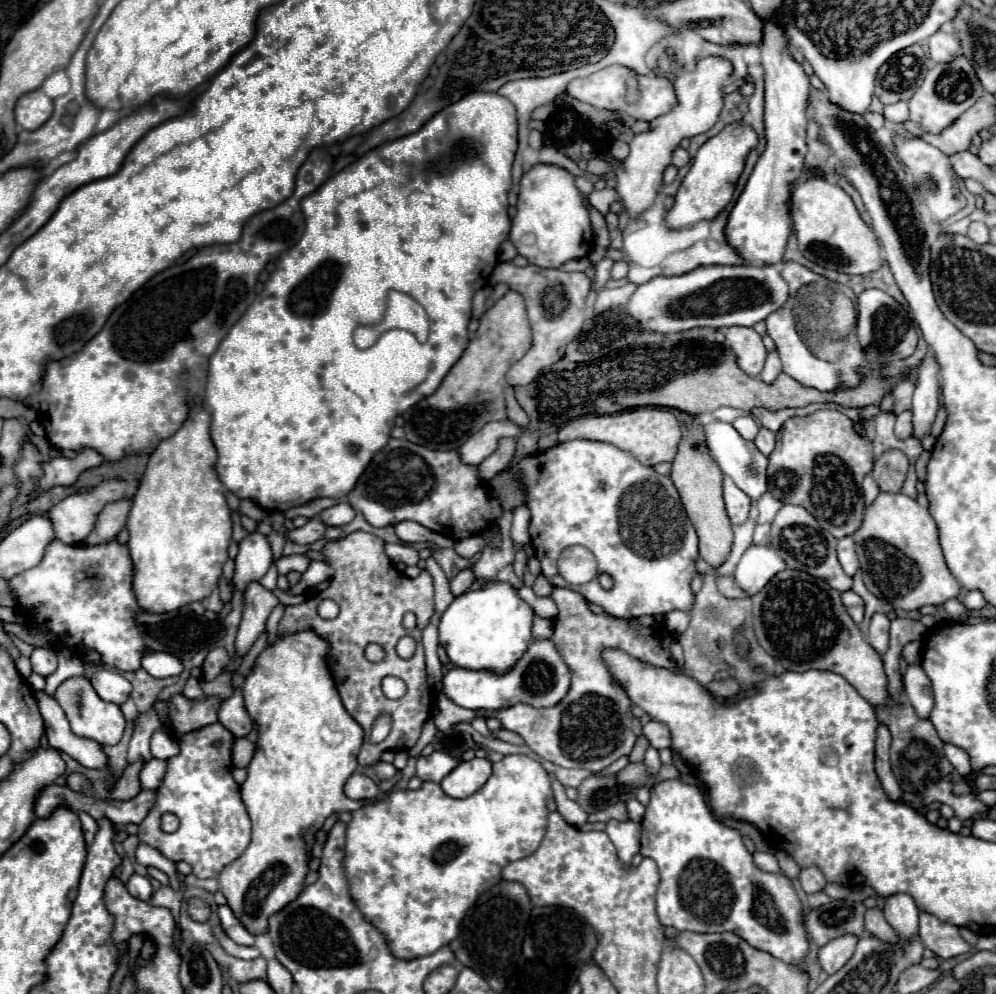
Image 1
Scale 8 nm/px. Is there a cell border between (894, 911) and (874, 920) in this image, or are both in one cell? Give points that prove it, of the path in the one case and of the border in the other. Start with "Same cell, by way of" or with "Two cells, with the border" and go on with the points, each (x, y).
Two cells, with the border (881, 906), (883, 914), (885, 915), (885, 920), (887, 920), (887, 922), (892, 926), (892, 929), (895, 930), (895, 932), (899, 935), (900, 939)

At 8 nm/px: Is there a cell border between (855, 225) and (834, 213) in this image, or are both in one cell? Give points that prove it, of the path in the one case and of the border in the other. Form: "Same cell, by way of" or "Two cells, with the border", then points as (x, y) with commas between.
Same cell, by way of (845, 216)

